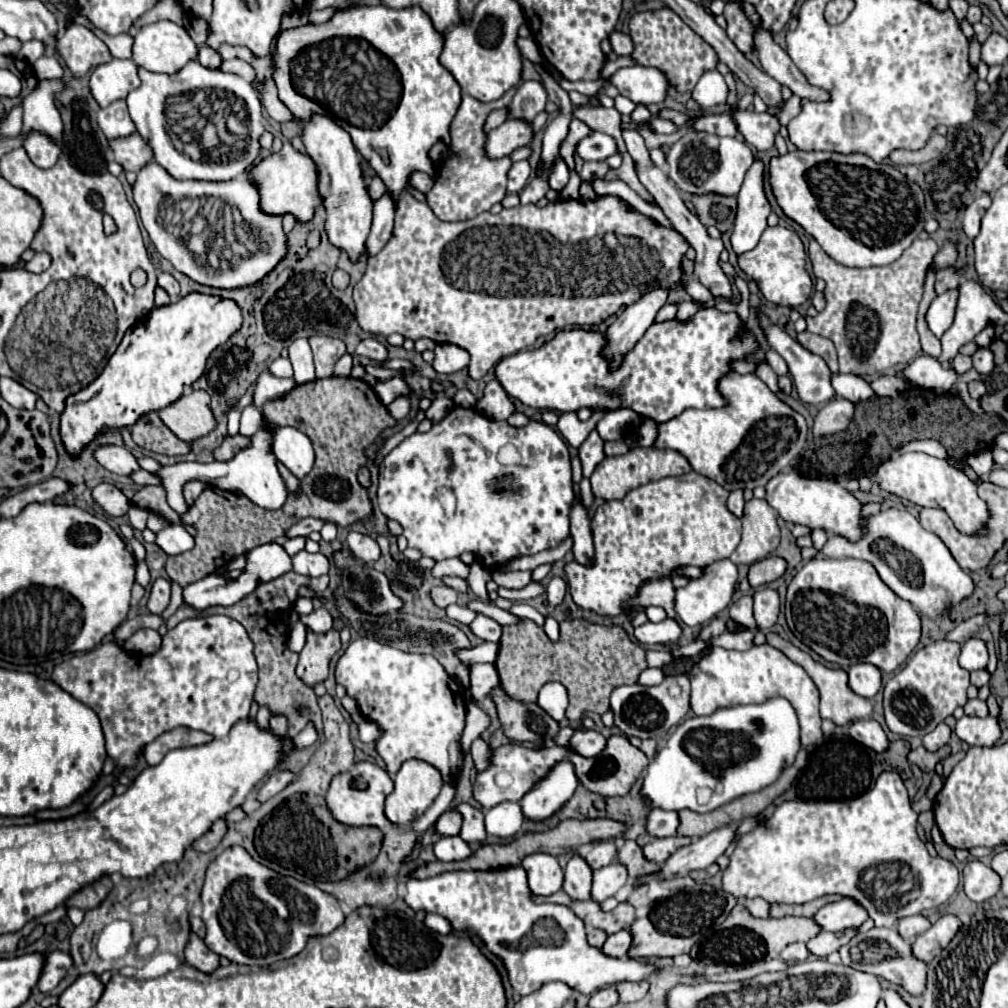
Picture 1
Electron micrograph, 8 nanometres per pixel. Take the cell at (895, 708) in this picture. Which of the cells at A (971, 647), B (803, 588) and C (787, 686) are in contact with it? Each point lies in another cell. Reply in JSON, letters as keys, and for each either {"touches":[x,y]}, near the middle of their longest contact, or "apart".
{"A":{"touches":[958,660]},"B":{"touches":[905,661]},"C":"apart"}

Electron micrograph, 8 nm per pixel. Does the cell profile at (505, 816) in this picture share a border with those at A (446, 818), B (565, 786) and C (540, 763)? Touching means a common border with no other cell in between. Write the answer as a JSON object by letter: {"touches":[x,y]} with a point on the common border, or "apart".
{"A":"apart","B":{"touches":[521,810]},"C":{"touches":[501,803]}}

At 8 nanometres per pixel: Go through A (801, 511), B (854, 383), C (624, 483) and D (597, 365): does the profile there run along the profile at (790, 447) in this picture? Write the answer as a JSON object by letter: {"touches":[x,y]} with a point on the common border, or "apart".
{"A":{"touches":[777,473]},"B":"apart","C":{"touches":[677,452]},"D":{"touches":[703,408]}}

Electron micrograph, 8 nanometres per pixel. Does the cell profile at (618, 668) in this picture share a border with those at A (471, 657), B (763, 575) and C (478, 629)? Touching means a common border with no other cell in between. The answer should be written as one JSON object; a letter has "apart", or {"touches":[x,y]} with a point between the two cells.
{"A":{"touches":[497,653]},"B":"apart","C":{"touches":[501,635]}}

